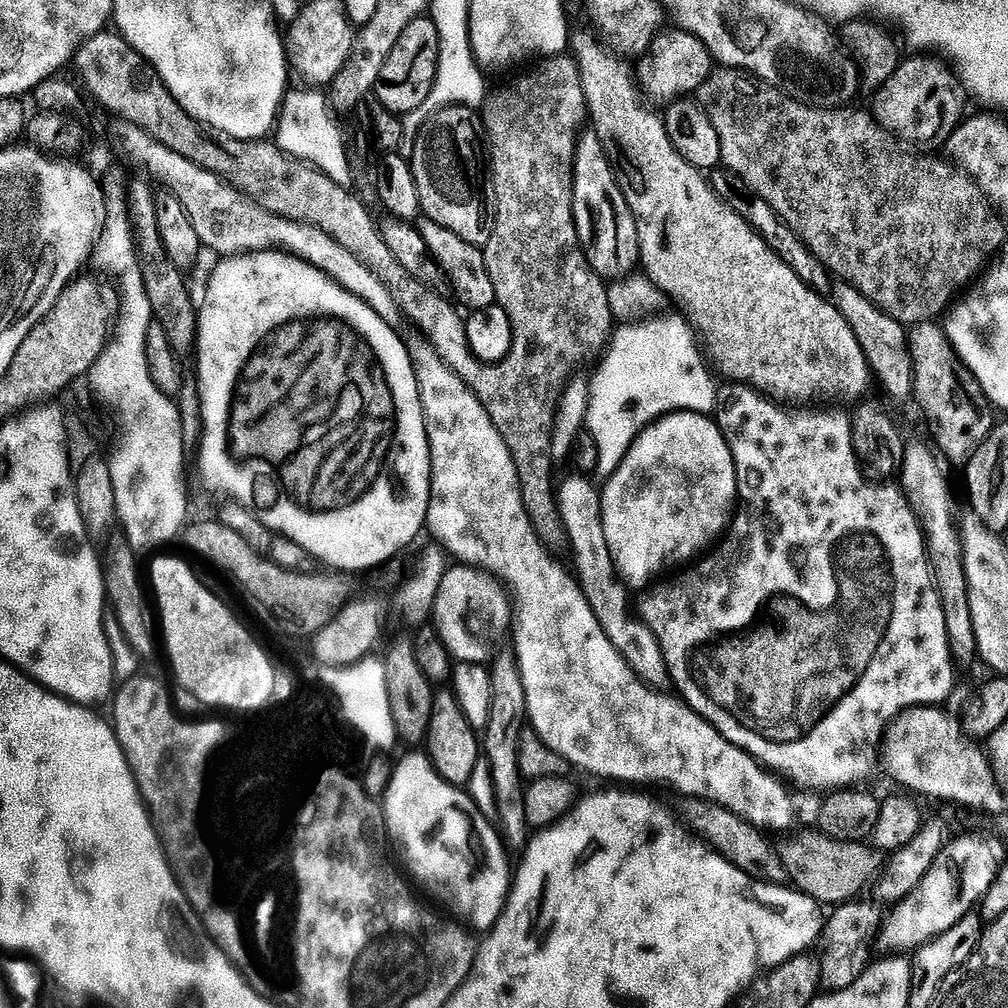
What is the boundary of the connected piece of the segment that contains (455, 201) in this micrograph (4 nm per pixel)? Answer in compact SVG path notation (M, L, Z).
M464 104L438 110L421 129L410 152L410 163L423 215L466 242L477 246L488 244L496 229L496 186L490 182L481 113Z

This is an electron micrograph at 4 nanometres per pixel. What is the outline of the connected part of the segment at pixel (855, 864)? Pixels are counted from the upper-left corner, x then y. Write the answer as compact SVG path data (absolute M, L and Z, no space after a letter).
M819 839L813 842L812 849L800 860L800 884L798 883L799 891L813 896L817 904L837 906L853 901L876 875L876 879L881 875L886 856L879 848L851 840Z

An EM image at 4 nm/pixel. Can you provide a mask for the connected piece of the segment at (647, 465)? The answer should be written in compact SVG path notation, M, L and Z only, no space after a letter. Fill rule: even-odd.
M674 412L671 416L663 416L661 420L656 421L655 424L644 429L640 433L639 438L630 446L626 458L622 458L618 470L614 470L614 474L607 477L605 484L608 485L605 486L604 490L602 489L603 519L608 535L609 549L621 571L623 573L625 571L627 576L636 584L646 583L651 576L657 575L656 577L659 577L661 575L659 572L672 559L689 559L688 561L691 561L693 558L699 557L709 546L715 545L725 535L726 529L731 525L733 515L738 507L738 497L736 495L736 463L732 457L730 446L726 442L723 432L720 431L719 423L711 415L701 414L699 412Z

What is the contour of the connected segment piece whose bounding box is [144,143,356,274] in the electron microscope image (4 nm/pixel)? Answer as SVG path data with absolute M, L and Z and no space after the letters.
M154 143L148 148L144 163L147 173L161 186L171 189L182 200L187 216L194 226L197 241L218 253L218 256L244 255L246 252L283 251L300 260L312 264L315 268L329 274L336 272L354 272L356 255L348 247L342 246L320 227L286 219L261 206L257 197L249 195L235 185L227 183L222 190L222 177L216 182L212 174L208 176L196 170L196 163L170 150L162 144Z

